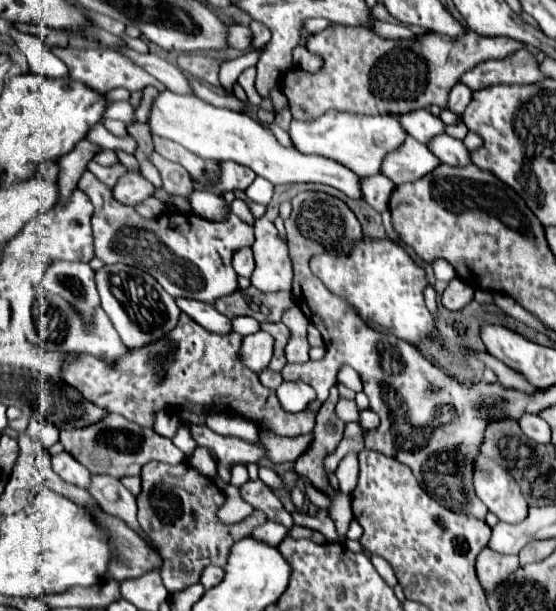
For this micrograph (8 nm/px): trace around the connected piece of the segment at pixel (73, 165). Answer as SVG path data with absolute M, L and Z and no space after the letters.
M80 140L80 144L76 144L72 148L72 152L64 154L56 162L58 168L60 168L60 172L58 172L58 184L56 184L58 186L58 202L66 200L74 192L74 188L76 188L82 172L86 170L88 160L92 160L92 156L98 150L100 148L94 146L94 144L90 144L88 140Z

